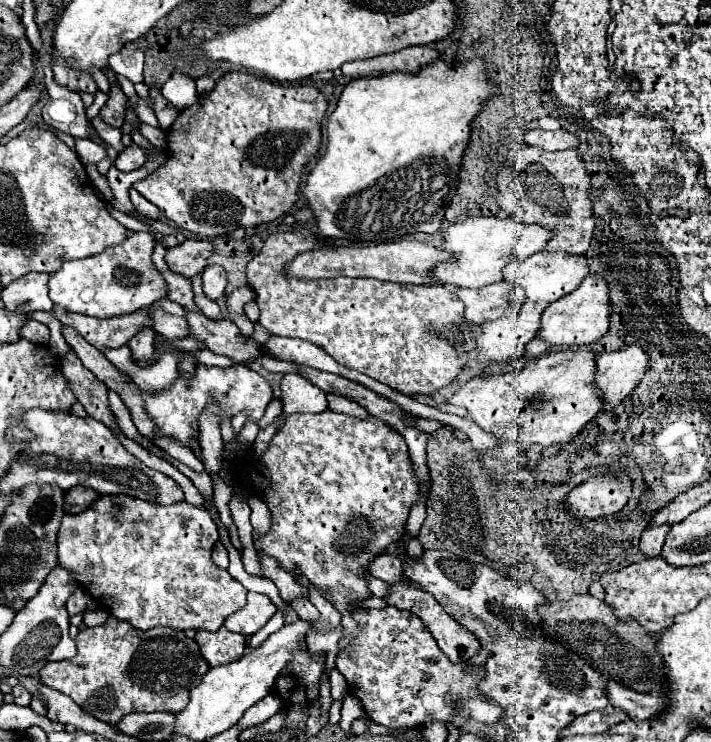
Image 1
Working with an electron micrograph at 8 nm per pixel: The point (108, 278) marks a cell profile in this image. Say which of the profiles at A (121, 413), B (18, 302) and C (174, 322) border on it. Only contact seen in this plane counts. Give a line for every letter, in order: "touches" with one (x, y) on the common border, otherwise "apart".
A: apart
B: touches (47, 290)
C: touches (155, 301)

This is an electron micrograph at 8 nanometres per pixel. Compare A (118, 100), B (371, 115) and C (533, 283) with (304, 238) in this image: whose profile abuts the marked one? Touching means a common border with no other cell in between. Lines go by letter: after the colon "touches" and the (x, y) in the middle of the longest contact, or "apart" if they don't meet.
A: apart
B: touches (323, 238)
C: touches (469, 350)

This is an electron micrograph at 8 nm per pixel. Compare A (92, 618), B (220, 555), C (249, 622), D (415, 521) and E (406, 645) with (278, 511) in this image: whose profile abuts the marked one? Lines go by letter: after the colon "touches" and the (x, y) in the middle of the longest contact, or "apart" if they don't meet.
A: apart
B: apart
C: apart
D: touches (408, 515)
E: touches (353, 619)

